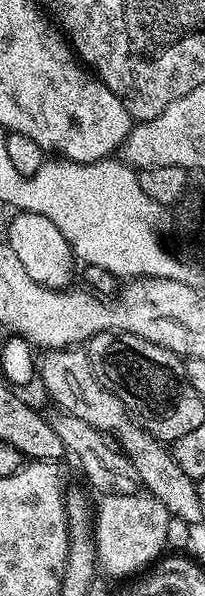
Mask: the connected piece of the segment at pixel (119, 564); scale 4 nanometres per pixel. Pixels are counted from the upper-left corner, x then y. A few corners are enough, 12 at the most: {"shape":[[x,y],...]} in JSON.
{"shape":[[143,489],[100,495],[105,576],[151,568],[168,547],[166,505]]}

